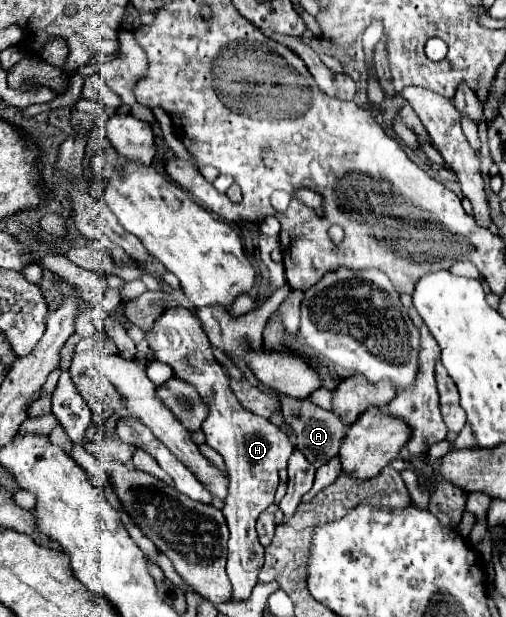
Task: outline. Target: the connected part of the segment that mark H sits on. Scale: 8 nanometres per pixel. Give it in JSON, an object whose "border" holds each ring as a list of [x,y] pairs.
{"border":[[[167,307],[161,311],[153,329],[147,333],[149,349],[155,357],[171,365],[175,377],[193,385],[199,391],[203,405],[209,409],[207,419],[201,425],[201,431],[207,437],[207,445],[219,451],[225,459],[229,489],[223,505],[223,515],[227,519],[231,537],[229,537],[229,555],[227,555],[227,575],[233,585],[231,601],[247,601],[253,587],[257,585],[257,573],[263,565],[263,545],[255,533],[257,517],[273,503],[279,469],[287,467],[287,459],[293,453],[291,439],[273,425],[269,419],[259,417],[245,409],[235,397],[229,377],[213,355],[209,337],[205,335],[199,319],[185,307]]]}

